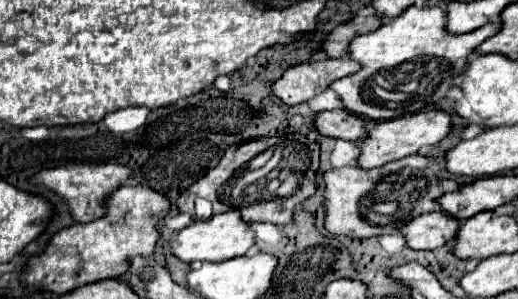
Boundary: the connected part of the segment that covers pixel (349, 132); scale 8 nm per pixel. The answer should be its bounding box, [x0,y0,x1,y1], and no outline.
[314,108,366,140]

